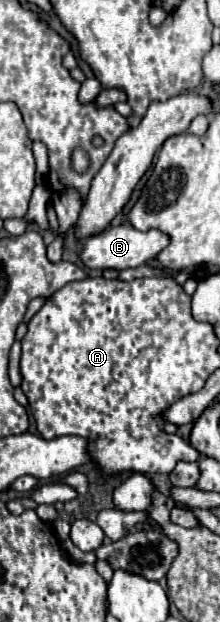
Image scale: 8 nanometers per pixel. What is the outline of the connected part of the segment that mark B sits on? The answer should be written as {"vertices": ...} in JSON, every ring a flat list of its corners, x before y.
{"vertices":[[120,224,120,226,108,226,102,232,96,232,92,236,88,236,84,240,82,252,80,252,80,260,86,268,92,270,124,270,124,268,138,268,142,264,146,264,148,260,152,260,160,250,164,250,168,244,166,234,158,232,158,230,148,230,148,232,140,232,134,230,132,226]]}

